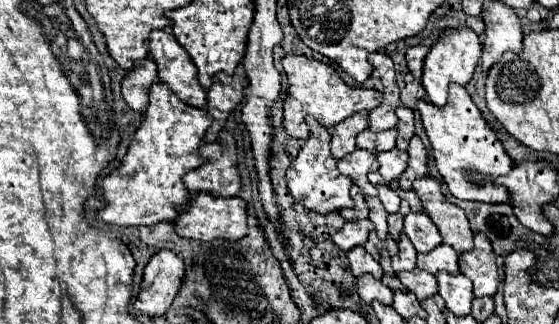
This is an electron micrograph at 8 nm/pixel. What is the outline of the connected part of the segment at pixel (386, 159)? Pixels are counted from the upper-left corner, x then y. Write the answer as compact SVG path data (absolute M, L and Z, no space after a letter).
M392 149L392 151L384 151L376 155L378 163L380 163L380 175L384 179L384 183L390 183L394 179L400 177L400 173L406 169L406 161L408 161L408 153L400 151L400 149Z

